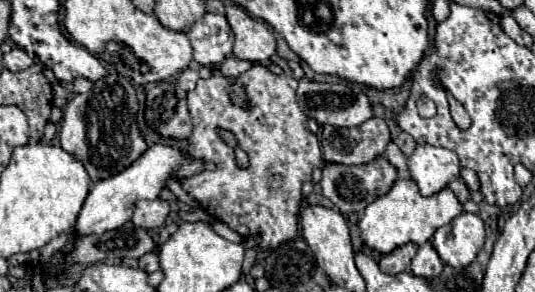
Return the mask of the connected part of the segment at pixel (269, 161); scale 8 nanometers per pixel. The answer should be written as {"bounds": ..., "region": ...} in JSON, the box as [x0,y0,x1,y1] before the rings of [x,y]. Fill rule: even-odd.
{"bounds":[181,64,325,248],"region":[[[255,64],[251,70],[243,72],[237,82],[245,86],[251,110],[229,102],[225,92],[229,82],[231,78],[213,72],[209,80],[199,80],[195,90],[187,94],[189,112],[193,114],[195,124],[187,154],[213,162],[215,170],[181,180],[181,186],[213,218],[225,222],[245,238],[259,236],[263,248],[275,248],[297,234],[297,214],[303,198],[301,186],[305,180],[311,180],[313,168],[323,166],[325,160],[317,136],[307,128],[309,116],[297,102],[297,80],[293,76],[275,76],[263,64]],[[217,130],[229,130],[235,134],[239,148],[251,158],[247,170],[237,168],[235,150],[221,140]]]}

